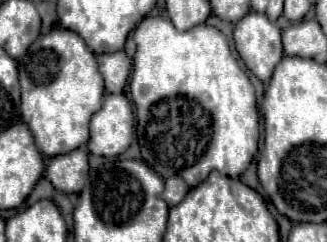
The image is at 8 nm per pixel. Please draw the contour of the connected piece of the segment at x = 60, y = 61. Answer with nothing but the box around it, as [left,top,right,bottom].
[17,29,105,157]

